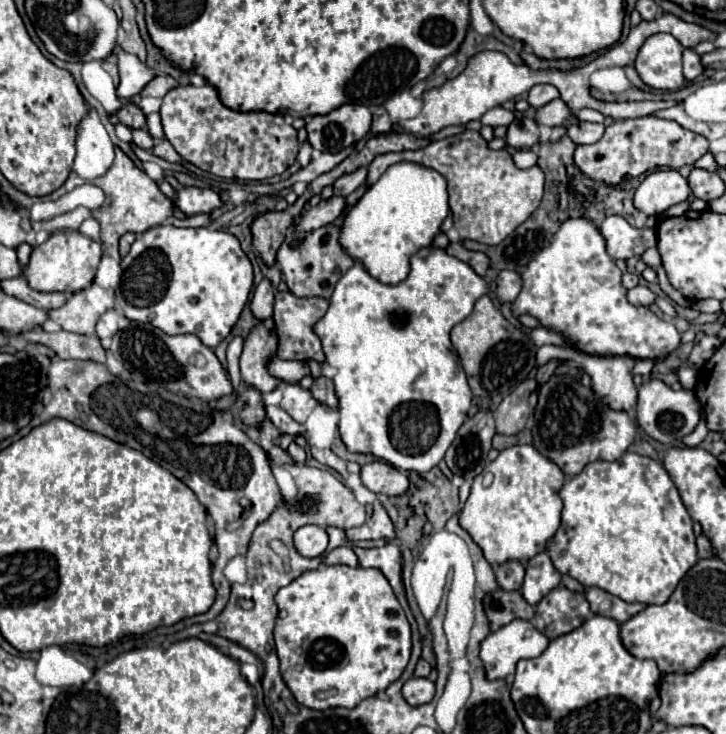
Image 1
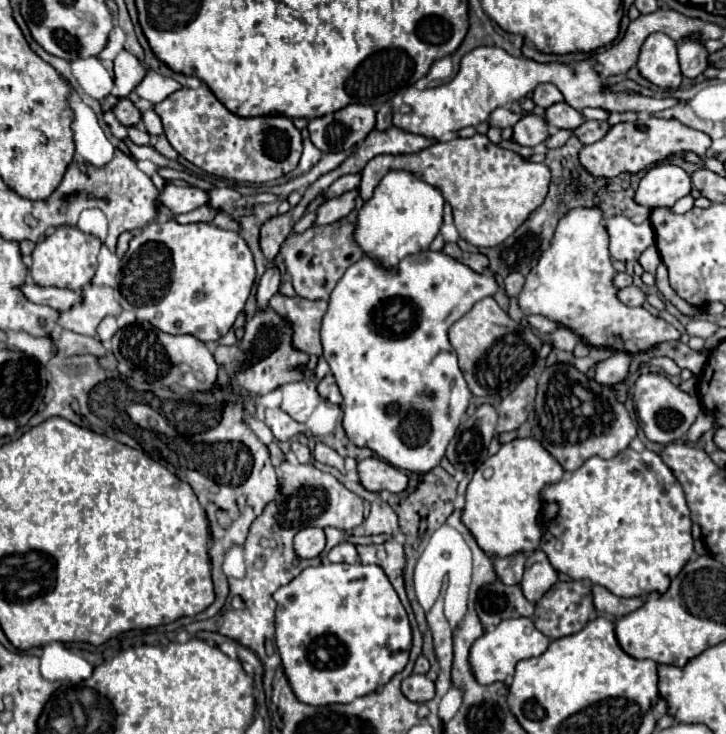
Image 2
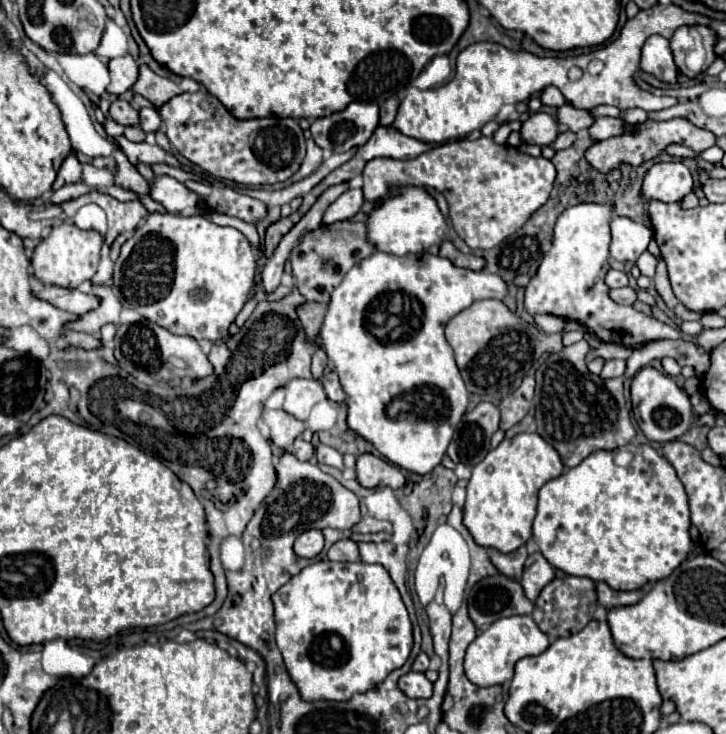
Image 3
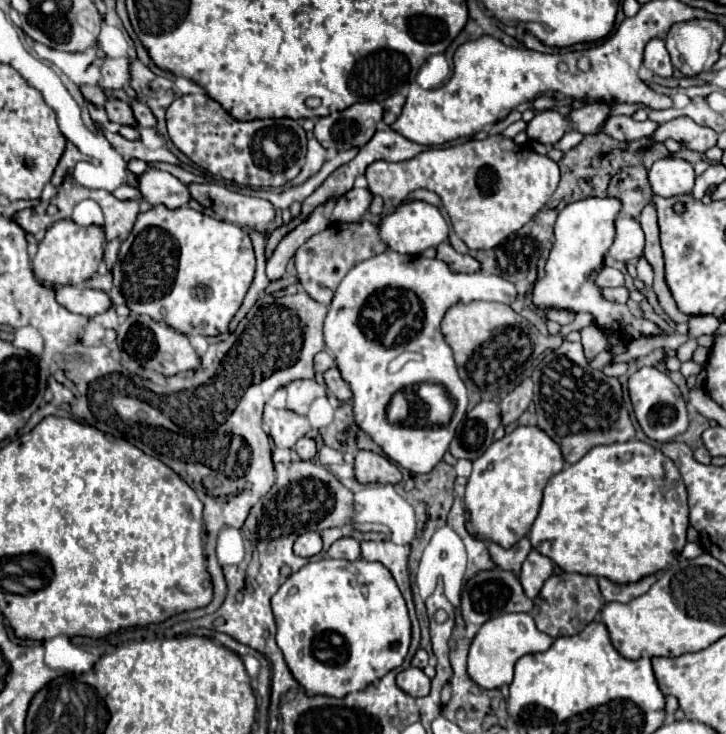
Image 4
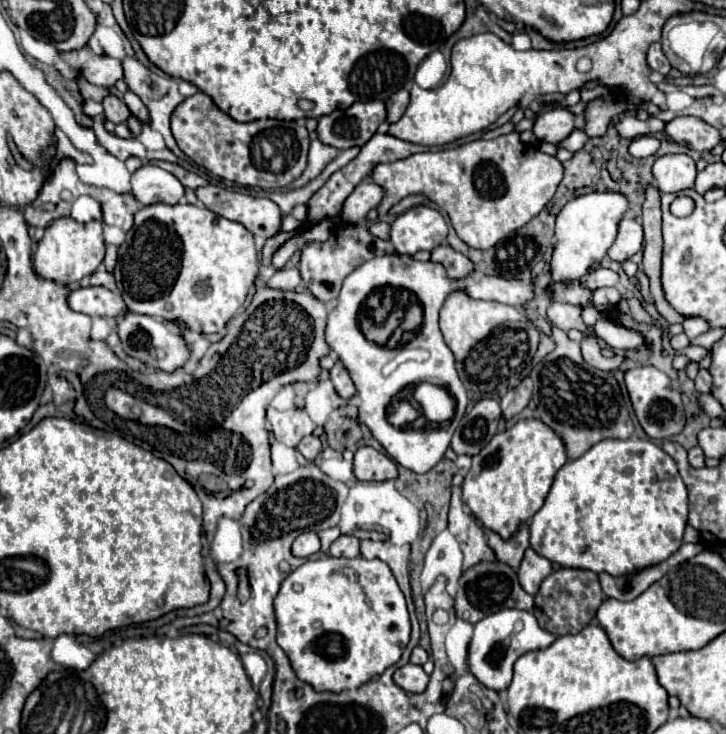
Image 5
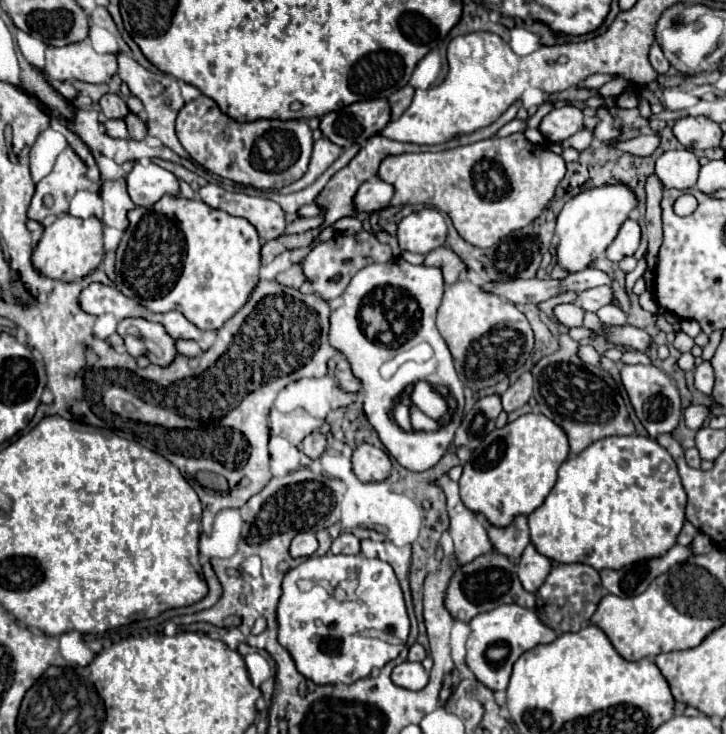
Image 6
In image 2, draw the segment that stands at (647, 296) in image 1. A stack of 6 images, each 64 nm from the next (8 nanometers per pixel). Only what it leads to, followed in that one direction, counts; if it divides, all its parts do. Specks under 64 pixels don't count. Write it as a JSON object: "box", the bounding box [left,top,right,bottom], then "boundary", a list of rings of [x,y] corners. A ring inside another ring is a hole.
{"box":[618,286,644,306],"boundary":[[[628,286],[618,290],[618,300],[626,306],[642,306],[644,304],[644,292],[636,286]]]}

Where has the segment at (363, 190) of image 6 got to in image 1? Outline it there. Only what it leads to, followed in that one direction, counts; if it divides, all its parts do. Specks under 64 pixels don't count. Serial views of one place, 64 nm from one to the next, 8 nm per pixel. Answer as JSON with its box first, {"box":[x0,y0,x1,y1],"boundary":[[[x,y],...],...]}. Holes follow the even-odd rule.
{"box":[296,196,346,232],"boundary":[[[332,196],[328,200],[322,200],[314,208],[310,208],[308,214],[304,214],[300,218],[300,222],[296,224],[296,228],[300,232],[308,232],[308,230],[326,226],[326,224],[334,222],[344,212],[344,206],[346,206],[346,198],[344,196]]]}

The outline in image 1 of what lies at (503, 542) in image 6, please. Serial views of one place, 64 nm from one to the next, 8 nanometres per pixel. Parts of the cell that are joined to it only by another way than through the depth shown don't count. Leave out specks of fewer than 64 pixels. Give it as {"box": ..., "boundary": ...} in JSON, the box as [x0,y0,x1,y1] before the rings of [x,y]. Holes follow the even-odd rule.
{"box":[494,560,524,590],"boundary":[[[508,560],[504,564],[498,564],[494,568],[494,574],[502,590],[520,590],[522,576],[524,576],[524,564],[518,560]]]}

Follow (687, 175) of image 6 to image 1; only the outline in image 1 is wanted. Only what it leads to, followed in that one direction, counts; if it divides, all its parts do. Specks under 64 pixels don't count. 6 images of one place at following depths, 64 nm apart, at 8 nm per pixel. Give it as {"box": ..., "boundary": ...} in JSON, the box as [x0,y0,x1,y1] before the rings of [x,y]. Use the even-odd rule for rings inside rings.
{"box":[634,168,690,216],"boundary":[[[660,168],[650,172],[634,194],[634,206],[648,216],[660,216],[670,206],[690,196],[688,180],[672,168]]]}

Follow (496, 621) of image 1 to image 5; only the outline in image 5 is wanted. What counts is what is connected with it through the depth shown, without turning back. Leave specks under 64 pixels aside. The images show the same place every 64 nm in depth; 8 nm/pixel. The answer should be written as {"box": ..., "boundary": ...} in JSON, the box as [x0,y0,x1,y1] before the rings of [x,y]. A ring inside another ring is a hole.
{"box":[454,560,534,622],"boundary":[[[500,560],[494,562],[478,562],[476,566],[470,566],[468,570],[462,572],[458,578],[458,592],[454,598],[454,610],[456,618],[466,620],[466,622],[478,622],[488,614],[494,614],[504,608],[520,608],[520,610],[532,610],[534,608],[534,598],[524,592],[524,588],[518,582],[516,572],[508,566],[502,564]]]}

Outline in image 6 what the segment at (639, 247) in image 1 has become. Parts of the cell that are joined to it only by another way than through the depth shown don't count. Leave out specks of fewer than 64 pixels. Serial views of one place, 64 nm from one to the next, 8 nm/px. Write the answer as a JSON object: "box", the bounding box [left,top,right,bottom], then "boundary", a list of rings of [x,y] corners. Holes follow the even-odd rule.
{"box":[606,220,640,262],"boundary":[[[626,220],[614,238],[614,242],[606,248],[606,256],[612,262],[620,262],[626,256],[632,256],[640,244],[640,226],[636,220]]]}

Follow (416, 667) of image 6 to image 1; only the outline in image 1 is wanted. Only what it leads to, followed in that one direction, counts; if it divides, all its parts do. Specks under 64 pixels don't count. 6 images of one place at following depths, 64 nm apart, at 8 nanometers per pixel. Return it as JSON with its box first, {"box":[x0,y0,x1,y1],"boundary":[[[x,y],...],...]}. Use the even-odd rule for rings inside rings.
{"box":[402,678,434,706],"boundary":[[[410,678],[402,686],[402,696],[410,706],[426,704],[434,698],[434,682],[430,682],[428,678]]]}

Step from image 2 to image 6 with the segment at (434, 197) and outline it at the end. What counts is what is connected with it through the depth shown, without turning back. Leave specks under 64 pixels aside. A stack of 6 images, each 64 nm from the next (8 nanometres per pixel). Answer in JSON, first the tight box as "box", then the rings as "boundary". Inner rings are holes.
{"box":[396,208,446,254],"boundary":[[[422,208],[420,212],[412,212],[412,214],[408,214],[406,218],[400,220],[396,238],[400,242],[400,250],[408,250],[408,252],[416,252],[416,254],[428,254],[430,250],[440,248],[446,242],[444,216],[436,208]]]}

